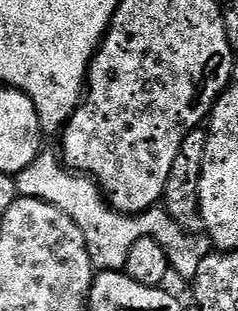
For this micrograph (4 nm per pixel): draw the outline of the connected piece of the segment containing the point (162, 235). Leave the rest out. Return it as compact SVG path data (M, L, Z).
M102 191L97 194L61 194L51 196L47 201L53 206L57 206L57 210L69 214L69 218L73 218L73 222L77 222L81 234L85 234L89 258L96 269L123 270L133 244L139 238L153 238L167 252L174 275L179 275L187 282L194 281L201 252L195 249L195 244L191 241L194 239L167 217L166 211L152 210L138 214L116 212L107 203Z

